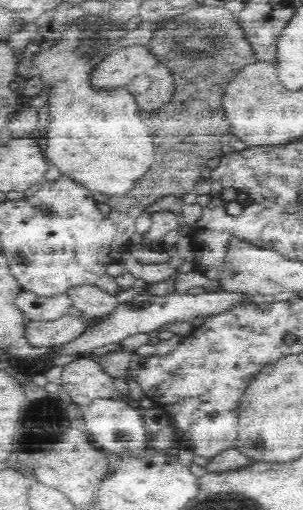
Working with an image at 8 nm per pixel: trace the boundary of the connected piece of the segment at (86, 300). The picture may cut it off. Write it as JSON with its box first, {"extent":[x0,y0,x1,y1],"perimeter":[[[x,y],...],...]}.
{"extent":[67,284,118,318],"perimeter":[[[81,284],[67,290],[73,306],[86,314],[94,314],[98,318],[107,316],[118,304],[115,295],[104,292],[95,284]]]}

